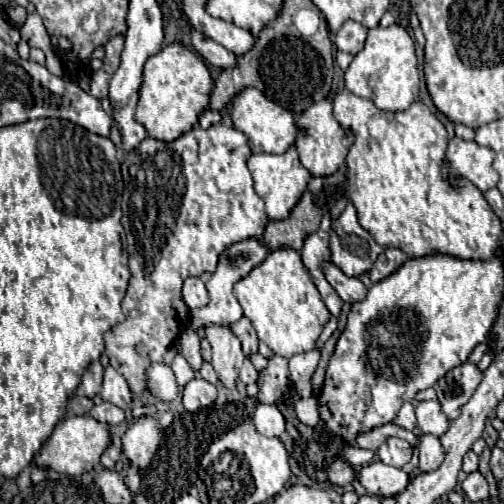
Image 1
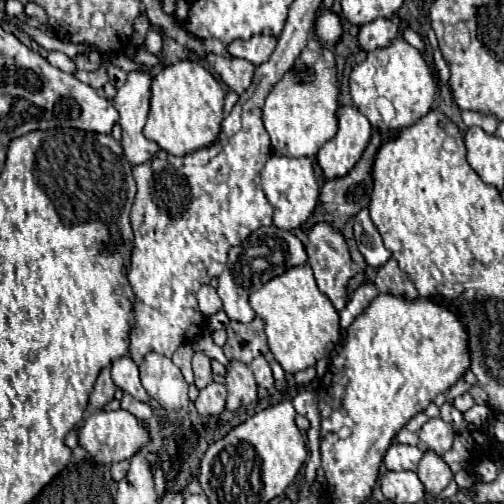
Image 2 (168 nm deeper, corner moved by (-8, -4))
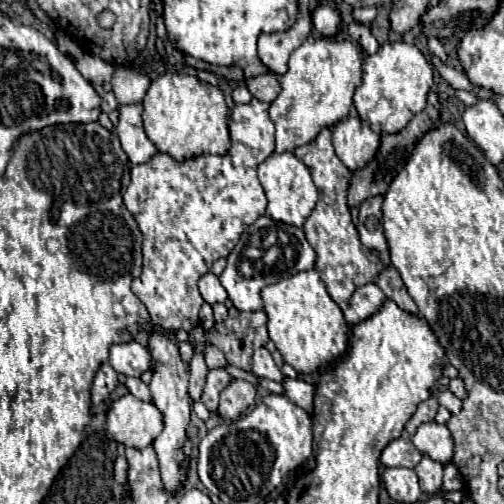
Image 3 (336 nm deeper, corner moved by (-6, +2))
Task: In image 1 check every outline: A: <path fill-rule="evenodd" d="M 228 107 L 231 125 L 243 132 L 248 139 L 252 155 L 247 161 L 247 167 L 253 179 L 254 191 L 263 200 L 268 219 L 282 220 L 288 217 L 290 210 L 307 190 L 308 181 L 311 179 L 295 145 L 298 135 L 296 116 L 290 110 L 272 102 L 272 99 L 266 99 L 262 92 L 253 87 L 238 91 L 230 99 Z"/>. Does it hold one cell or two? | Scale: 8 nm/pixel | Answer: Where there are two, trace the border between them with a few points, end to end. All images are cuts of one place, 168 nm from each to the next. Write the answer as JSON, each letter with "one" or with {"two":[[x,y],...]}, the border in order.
{"A":{"two":[[294,145],[290,145],[281,153],[252,153]]}}

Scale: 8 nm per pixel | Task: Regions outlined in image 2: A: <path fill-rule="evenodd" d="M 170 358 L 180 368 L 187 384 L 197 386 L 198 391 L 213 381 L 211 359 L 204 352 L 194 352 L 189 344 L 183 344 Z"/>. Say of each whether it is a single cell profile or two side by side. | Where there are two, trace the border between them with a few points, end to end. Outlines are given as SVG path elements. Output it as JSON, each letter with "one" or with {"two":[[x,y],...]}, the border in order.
{"A":{"two":[[195,352],[190,361],[195,384]]}}

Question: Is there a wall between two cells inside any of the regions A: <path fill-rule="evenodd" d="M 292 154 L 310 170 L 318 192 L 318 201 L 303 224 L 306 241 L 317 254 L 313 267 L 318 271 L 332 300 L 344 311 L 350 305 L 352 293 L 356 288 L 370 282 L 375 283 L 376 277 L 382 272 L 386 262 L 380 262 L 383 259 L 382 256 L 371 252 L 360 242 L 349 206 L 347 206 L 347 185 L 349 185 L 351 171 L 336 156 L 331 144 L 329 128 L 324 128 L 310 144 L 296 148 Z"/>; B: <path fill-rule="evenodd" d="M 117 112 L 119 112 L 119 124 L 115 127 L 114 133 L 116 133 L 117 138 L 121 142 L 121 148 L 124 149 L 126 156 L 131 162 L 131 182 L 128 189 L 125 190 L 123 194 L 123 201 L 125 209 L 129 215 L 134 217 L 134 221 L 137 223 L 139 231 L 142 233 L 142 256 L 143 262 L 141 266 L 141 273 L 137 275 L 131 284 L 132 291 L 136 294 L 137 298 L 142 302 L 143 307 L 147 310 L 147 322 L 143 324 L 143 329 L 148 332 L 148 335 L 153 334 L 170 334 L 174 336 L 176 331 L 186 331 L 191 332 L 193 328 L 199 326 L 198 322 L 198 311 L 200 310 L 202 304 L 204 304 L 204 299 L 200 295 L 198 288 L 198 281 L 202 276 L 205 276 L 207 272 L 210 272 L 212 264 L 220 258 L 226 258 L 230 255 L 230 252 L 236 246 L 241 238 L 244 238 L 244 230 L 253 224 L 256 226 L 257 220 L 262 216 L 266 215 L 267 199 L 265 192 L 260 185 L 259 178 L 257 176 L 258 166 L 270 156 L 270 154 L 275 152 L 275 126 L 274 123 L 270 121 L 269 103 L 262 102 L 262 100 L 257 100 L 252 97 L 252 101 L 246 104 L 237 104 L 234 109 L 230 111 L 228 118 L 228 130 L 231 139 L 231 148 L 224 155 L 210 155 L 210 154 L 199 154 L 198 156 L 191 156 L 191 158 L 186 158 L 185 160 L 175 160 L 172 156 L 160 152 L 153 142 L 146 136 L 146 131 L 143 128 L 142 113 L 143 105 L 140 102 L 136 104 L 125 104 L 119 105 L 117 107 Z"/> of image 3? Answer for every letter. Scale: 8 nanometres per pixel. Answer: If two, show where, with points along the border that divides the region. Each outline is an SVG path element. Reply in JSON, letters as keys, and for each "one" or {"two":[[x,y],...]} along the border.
{"A":"one","B":{"two":[[159,151],[146,161],[132,166]]}}

